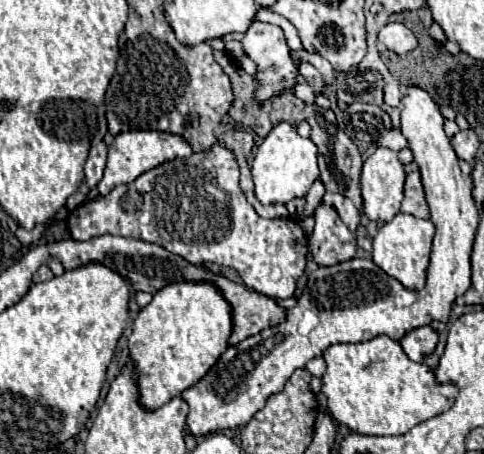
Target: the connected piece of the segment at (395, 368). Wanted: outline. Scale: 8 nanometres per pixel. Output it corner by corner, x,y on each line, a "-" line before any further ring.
377,336
377,338
373,338
373,340
359,342
359,344
333,344
333,346
329,346
329,348
323,352
323,360
325,360
325,364
327,364
327,370
325,370
325,374
323,374
323,394
327,396
327,404
329,404
331,416
333,416
335,420
339,420
343,426
347,426
347,428
351,428
353,432
359,432
359,434
367,434
367,436
401,436
401,434
407,434
413,426
417,426
417,424
421,424
421,422
425,422
425,420
431,420
433,416
437,416
437,414
449,410
449,408
453,406
455,398
457,398
457,388
455,388
453,384
447,384
447,386
437,384
433,370
427,368
425,364
417,364
417,362
409,360
407,354
403,352
401,344
395,342
395,340
391,340
389,336

